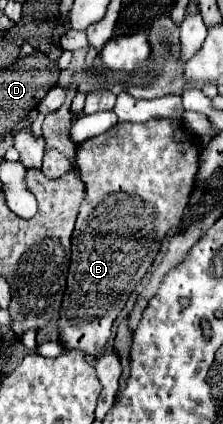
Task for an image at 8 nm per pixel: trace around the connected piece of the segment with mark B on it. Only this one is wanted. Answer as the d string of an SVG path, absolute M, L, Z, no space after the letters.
M149 119L147 123L117 123L113 129L97 135L97 137L89 137L81 143L75 143L75 157L77 157L77 169L81 173L81 179L85 183L85 199L81 203L81 209L79 209L79 217L77 217L77 223L75 223L75 231L73 231L73 237L71 237L71 267L69 267L69 275L67 275L67 289L65 289L65 297L63 297L63 307L61 307L61 313L59 313L59 331L61 331L61 341L65 347L69 349L81 349L89 355L101 355L103 349L105 349L105 343L111 335L111 327L113 327L113 321L117 319L117 315L121 313L121 309L125 307L129 295L133 293L133 289L141 283L143 275L147 273L147 269L153 265L157 253L159 253L159 247L161 247L161 241L163 237L171 231L171 229L177 229L179 223L181 223L181 217L183 217L183 211L185 211L185 205L187 205L187 199L189 195L193 193L195 189L195 177L197 177L197 171L199 171L199 161L201 161L201 143L199 143L199 137L183 137L181 141L175 141L175 131L177 129L185 129L183 125L177 125L173 119Z

